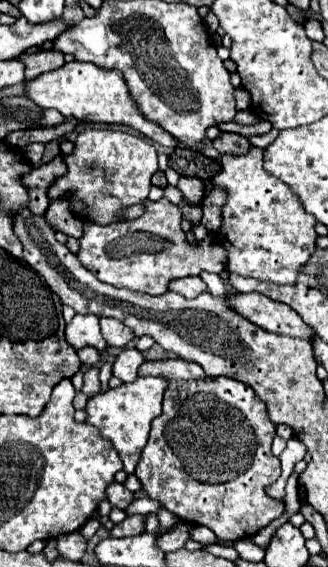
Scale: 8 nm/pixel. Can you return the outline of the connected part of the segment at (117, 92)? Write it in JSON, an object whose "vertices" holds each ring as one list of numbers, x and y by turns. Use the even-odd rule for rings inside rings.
{"vertices":[[74,60,54,72,38,76,38,80,26,82,26,92,28,98,34,100,40,108,56,108,64,118,72,116,78,122,94,122,94,124,124,124,166,148,178,146,178,140,174,140,174,136,162,130,156,122,144,118,134,98,130,96,124,76,118,70,104,70,90,62]]}

